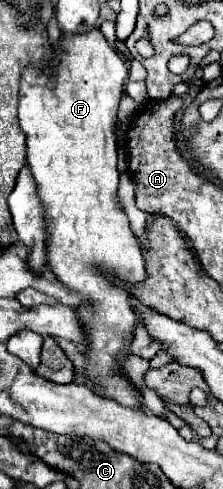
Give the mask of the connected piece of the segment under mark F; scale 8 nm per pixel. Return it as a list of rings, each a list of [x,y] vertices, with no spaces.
[[[91,29],[91,33],[75,33],[75,37],[61,37],[59,39],[59,47],[55,49],[55,57],[57,61],[57,67],[49,67],[49,71],[41,71],[37,69],[35,65],[27,65],[21,73],[21,81],[19,81],[19,123],[27,135],[27,163],[33,171],[33,177],[37,181],[37,195],[39,199],[43,201],[43,211],[45,211],[45,221],[47,221],[47,265],[51,265],[53,273],[57,275],[57,279],[67,285],[71,291],[77,291],[79,295],[85,297],[85,305],[81,305],[77,309],[81,321],[87,325],[87,335],[89,335],[89,343],[87,343],[87,361],[89,361],[89,367],[87,367],[87,375],[89,375],[89,381],[91,383],[99,383],[103,385],[101,387],[101,393],[103,397],[111,397],[115,399],[117,403],[121,405],[127,405],[127,407],[135,407],[139,409],[141,407],[141,399],[139,399],[139,393],[135,391],[135,387],[121,375],[119,367],[117,367],[117,361],[115,361],[115,355],[121,351],[129,351],[129,345],[131,345],[131,333],[133,333],[133,327],[135,327],[135,313],[133,313],[133,305],[135,305],[135,299],[131,297],[131,291],[127,289],[121,289],[117,285],[113,285],[113,279],[115,277],[121,277],[123,281],[127,283],[139,283],[145,279],[145,265],[143,265],[143,253],[141,253],[141,247],[129,227],[129,219],[119,203],[119,197],[117,197],[117,185],[119,185],[119,171],[117,171],[117,137],[113,133],[115,129],[115,115],[117,115],[117,105],[119,105],[119,97],[125,89],[125,81],[129,77],[129,67],[125,63],[125,59],[121,59],[121,55],[107,43],[105,35],[101,33],[101,29]]]

